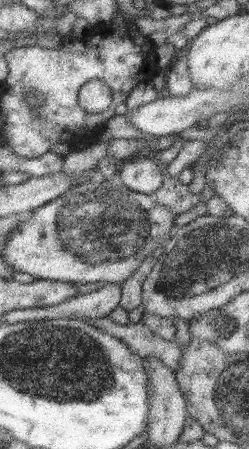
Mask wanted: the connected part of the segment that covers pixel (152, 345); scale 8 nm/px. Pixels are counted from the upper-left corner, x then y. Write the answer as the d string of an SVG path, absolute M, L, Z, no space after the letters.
M109 316L95 319L83 317L83 320L91 322L104 332L118 337L124 344L129 346L131 351L138 353L143 359L151 356L160 359L169 369L175 371L178 368L178 361L182 356L180 345L175 341L159 337L150 327L142 321L128 322L120 325L112 321Z

